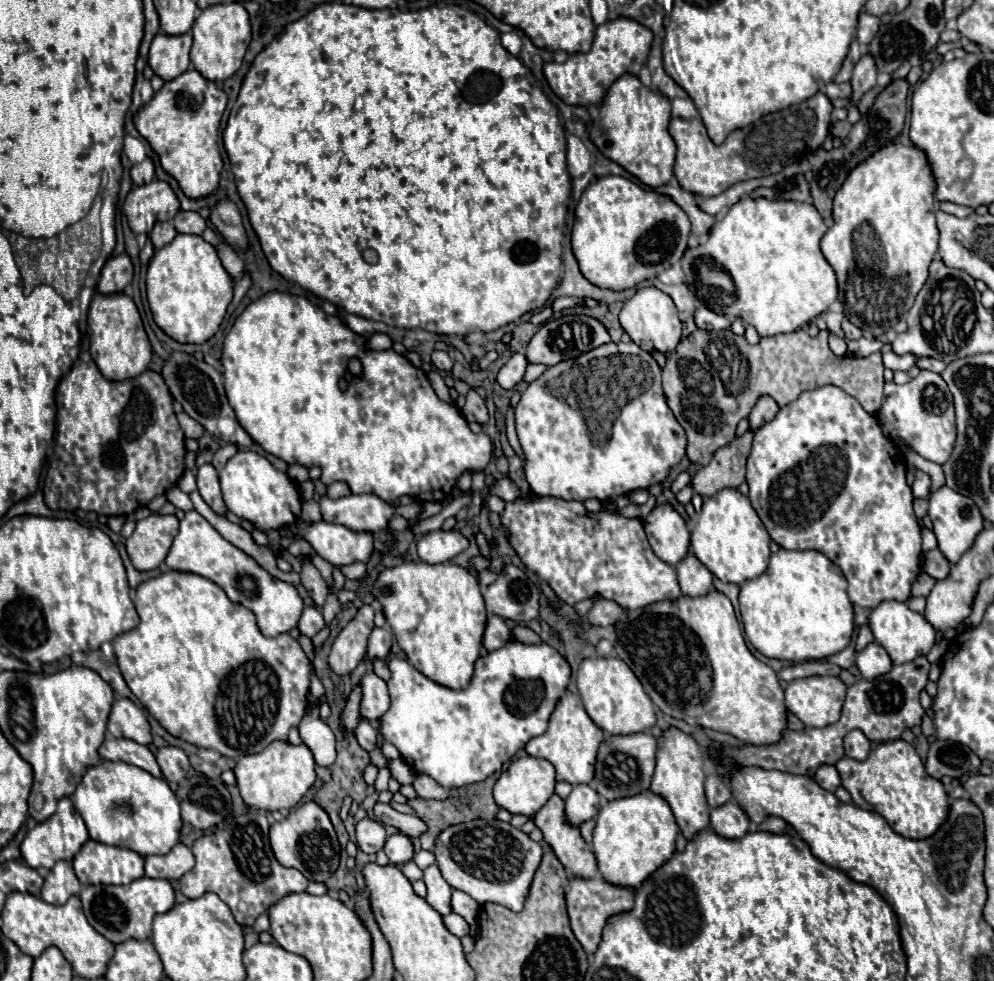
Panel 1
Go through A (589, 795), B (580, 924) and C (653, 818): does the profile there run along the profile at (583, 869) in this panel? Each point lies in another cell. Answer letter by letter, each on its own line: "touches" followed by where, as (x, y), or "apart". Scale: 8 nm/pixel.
A: touches (565, 819)
B: touches (584, 878)
C: touches (595, 860)

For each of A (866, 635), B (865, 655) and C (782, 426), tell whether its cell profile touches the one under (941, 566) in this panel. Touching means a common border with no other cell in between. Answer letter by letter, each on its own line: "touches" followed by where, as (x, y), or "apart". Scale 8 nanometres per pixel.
A: apart
B: apart
C: touches (921, 561)

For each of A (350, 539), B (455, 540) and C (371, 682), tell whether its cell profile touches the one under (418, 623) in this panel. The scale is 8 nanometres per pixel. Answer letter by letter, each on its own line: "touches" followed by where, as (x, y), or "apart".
A: apart
B: touches (433, 564)
C: apart

